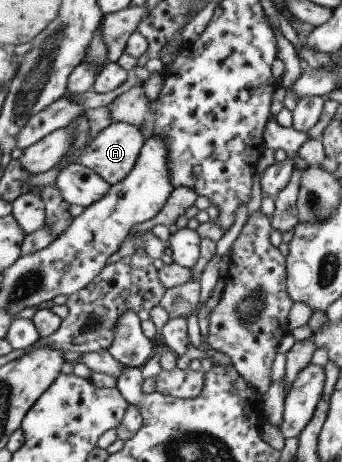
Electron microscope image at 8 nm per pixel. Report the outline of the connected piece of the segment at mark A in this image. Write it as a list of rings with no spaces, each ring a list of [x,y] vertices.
[[[113,122],[87,145],[78,163],[92,169],[111,185],[115,185],[121,183],[135,169],[146,141],[139,126],[127,122]]]

